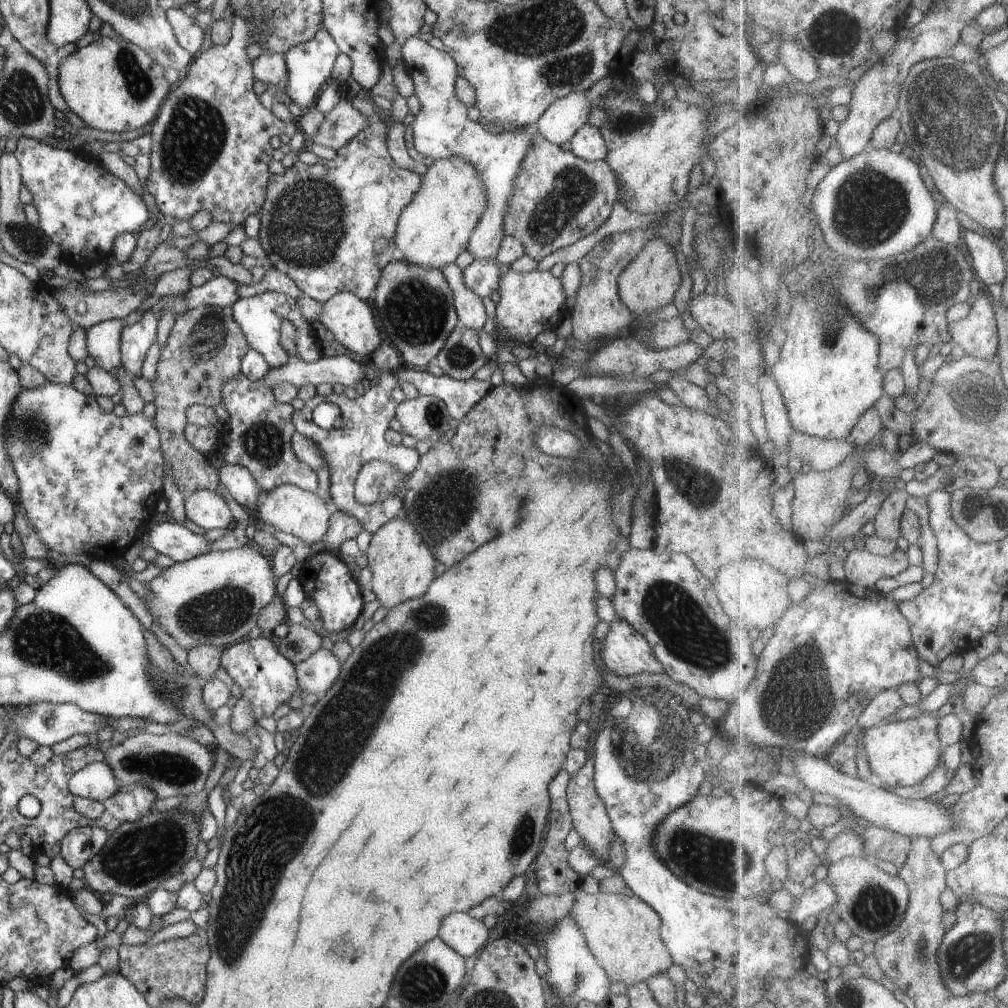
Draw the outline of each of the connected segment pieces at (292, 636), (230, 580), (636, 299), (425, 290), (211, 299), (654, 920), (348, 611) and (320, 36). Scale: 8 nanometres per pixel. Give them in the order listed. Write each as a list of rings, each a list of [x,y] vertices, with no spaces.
[[[288,624],[288,634],[278,642],[278,651],[292,665],[303,662],[321,649],[322,638],[310,626]]]
[[[256,546],[218,552],[209,551],[184,563],[175,563],[170,568],[162,569],[160,576],[154,578],[152,582],[142,583],[129,576],[126,577],[126,581],[146,606],[152,620],[160,624],[160,628],[187,651],[200,644],[226,648],[245,640],[250,630],[257,626],[260,610],[279,595],[274,566],[270,566],[270,562]]]
[[[656,237],[650,239],[636,258],[620,273],[617,289],[622,302],[634,315],[651,313],[672,303],[675,292],[680,286],[680,271],[675,251],[666,241]]]
[[[396,259],[384,268],[372,304],[380,316],[385,339],[398,352],[405,368],[425,370],[457,326],[452,290],[441,270],[420,268],[404,260]]]
[[[224,276],[213,277],[200,287],[191,287],[186,292],[186,304],[189,309],[204,306],[228,307],[240,298],[238,282]]]
[[[577,886],[578,892],[572,905],[572,916],[576,916],[578,926],[588,942],[590,952],[602,968],[606,970],[611,983],[623,982],[626,987],[645,982],[652,974],[667,972],[673,961],[666,944],[660,937],[662,920],[658,912],[635,895],[600,891],[586,893]]]
[[[330,551],[320,552],[312,558],[308,557],[303,564],[303,569],[295,583],[300,595],[310,598],[316,604],[324,628],[328,633],[332,633],[352,627],[361,616],[364,600],[347,564]]]
[[[321,27],[314,38],[296,44],[284,54],[284,61],[288,70],[288,84],[286,84],[286,95],[292,102],[298,104],[300,108],[307,112],[316,103],[321,89],[332,80],[331,72],[334,68],[337,56],[341,53],[334,42],[334,38],[328,33],[326,28]]]

